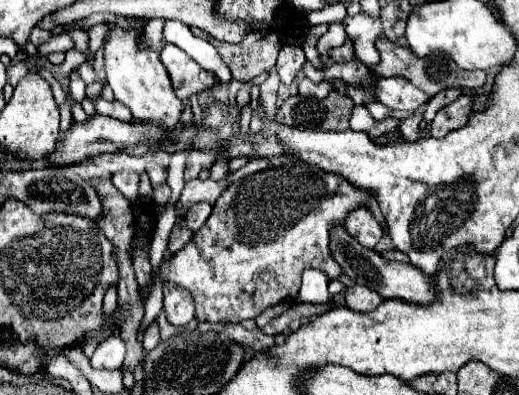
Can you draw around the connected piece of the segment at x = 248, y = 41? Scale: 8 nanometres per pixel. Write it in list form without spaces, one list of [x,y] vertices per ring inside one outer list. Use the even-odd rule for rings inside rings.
[[[192,27],[192,33],[212,43],[228,65],[232,77],[242,83],[248,83],[260,73],[270,71],[277,61],[278,51],[284,45],[284,35],[276,31],[268,37],[262,37],[260,31],[252,31],[240,43],[220,43],[196,27]]]

